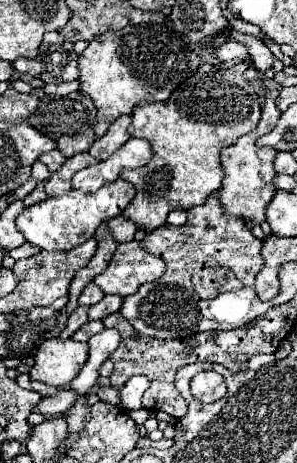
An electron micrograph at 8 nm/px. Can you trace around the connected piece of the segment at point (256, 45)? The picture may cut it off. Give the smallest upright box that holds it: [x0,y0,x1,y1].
[229,30,275,72]

